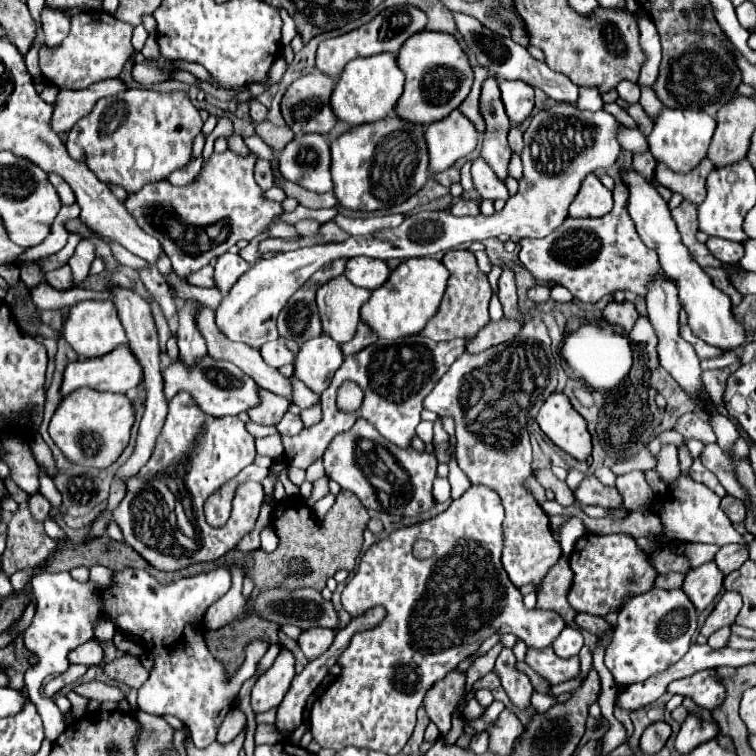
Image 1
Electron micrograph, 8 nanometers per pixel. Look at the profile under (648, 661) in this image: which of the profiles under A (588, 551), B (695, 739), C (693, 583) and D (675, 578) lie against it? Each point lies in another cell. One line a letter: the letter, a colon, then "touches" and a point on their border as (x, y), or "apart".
A: touches (643, 593)
B: apart
C: touches (690, 600)
D: touches (667, 589)

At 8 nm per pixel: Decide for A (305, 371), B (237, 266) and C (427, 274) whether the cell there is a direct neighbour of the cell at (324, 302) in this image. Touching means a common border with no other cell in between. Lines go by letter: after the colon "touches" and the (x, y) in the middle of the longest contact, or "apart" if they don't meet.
A: touches (332, 338)
B: apart
C: touches (362, 305)

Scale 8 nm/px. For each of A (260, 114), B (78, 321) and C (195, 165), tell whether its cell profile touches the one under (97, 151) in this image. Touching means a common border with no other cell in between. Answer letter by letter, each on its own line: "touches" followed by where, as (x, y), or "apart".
A: apart
B: apart
C: touches (180, 168)

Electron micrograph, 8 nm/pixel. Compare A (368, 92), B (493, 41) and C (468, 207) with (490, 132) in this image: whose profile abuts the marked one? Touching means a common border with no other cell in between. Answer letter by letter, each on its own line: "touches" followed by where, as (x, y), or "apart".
A: apart
B: touches (495, 75)
C: apart

